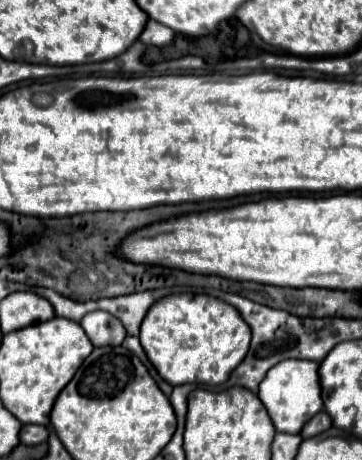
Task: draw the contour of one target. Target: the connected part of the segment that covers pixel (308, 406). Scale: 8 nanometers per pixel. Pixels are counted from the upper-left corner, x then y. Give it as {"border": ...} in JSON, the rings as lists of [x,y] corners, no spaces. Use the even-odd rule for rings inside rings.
{"border":[[[285,359],[285,363],[277,363],[269,375],[265,375],[265,383],[259,387],[259,399],[265,405],[273,425],[283,433],[299,433],[301,427],[323,409],[319,375],[319,363],[305,363],[305,359]]]}

